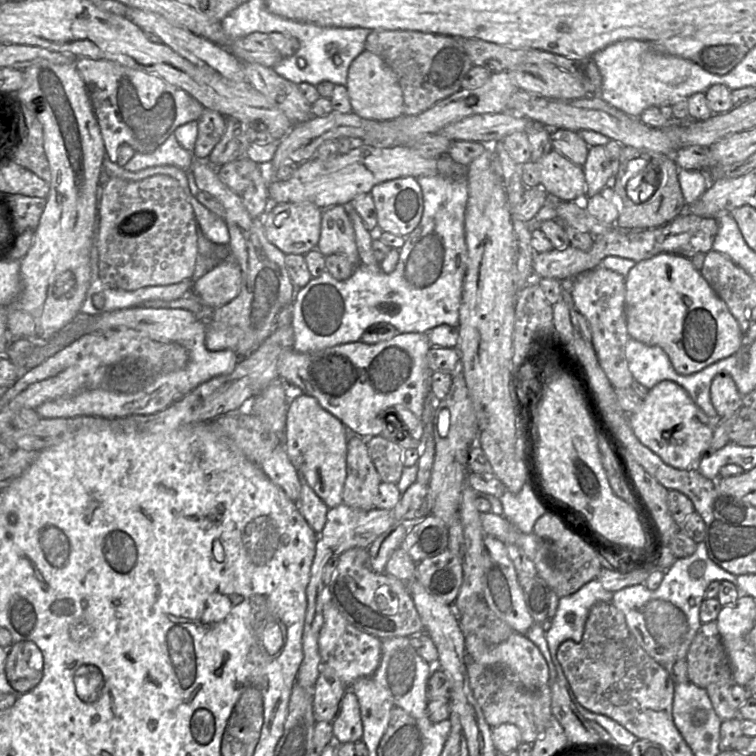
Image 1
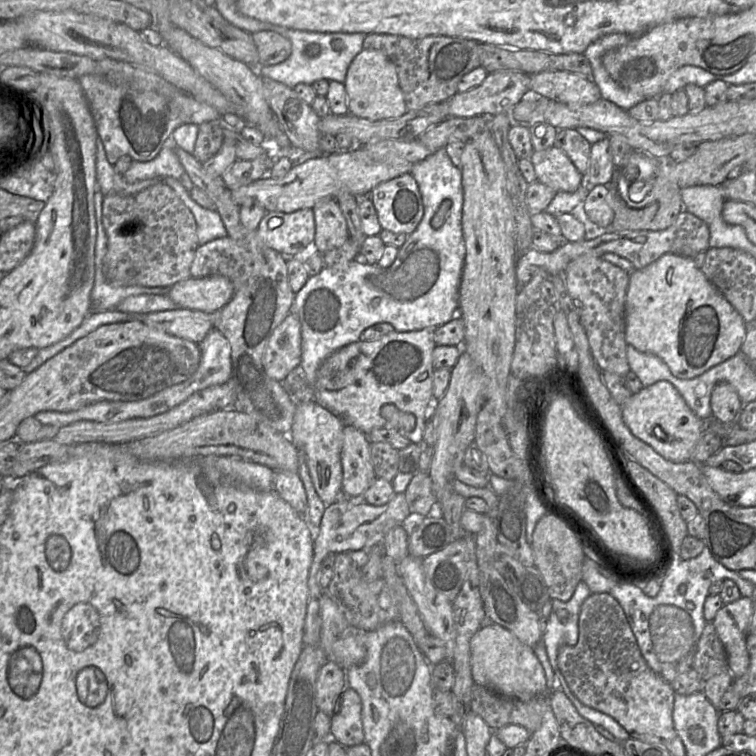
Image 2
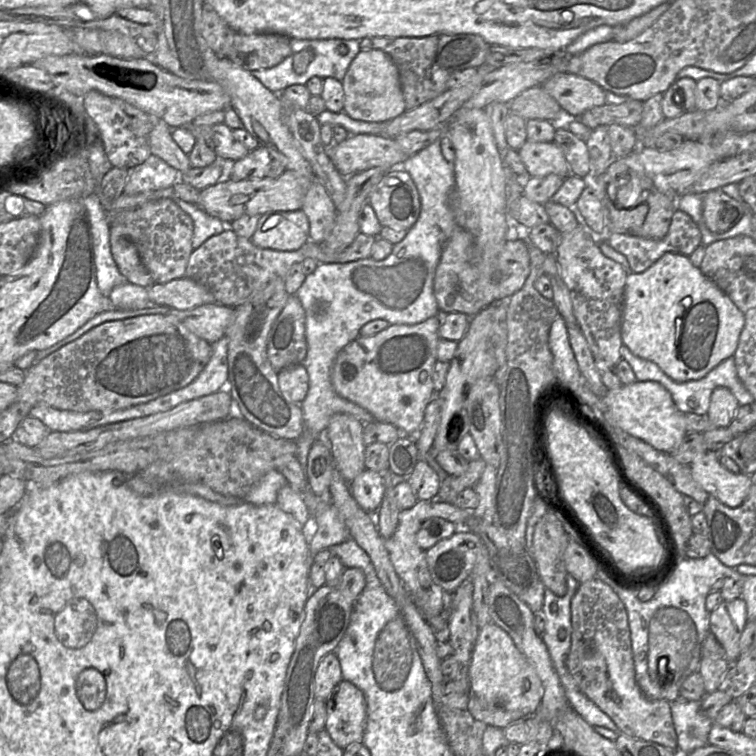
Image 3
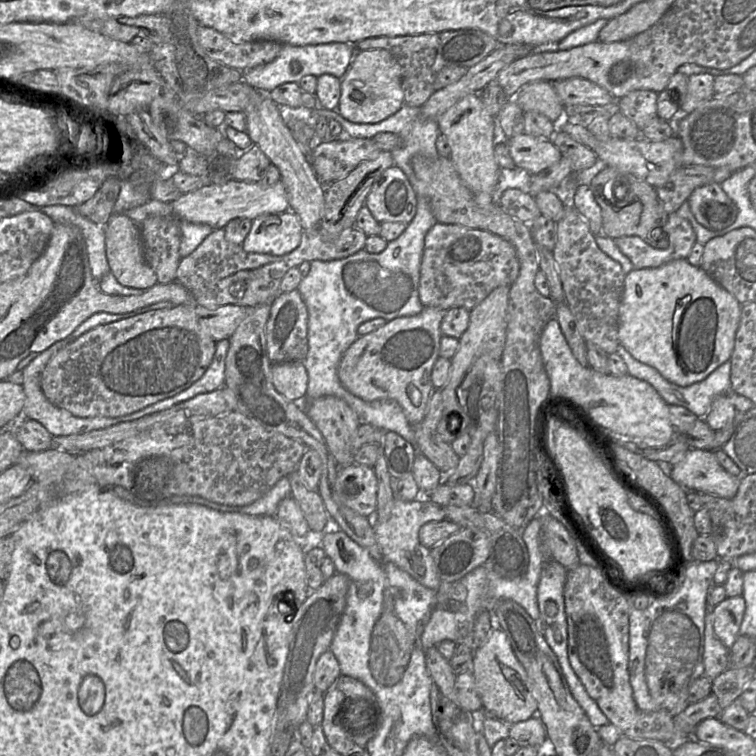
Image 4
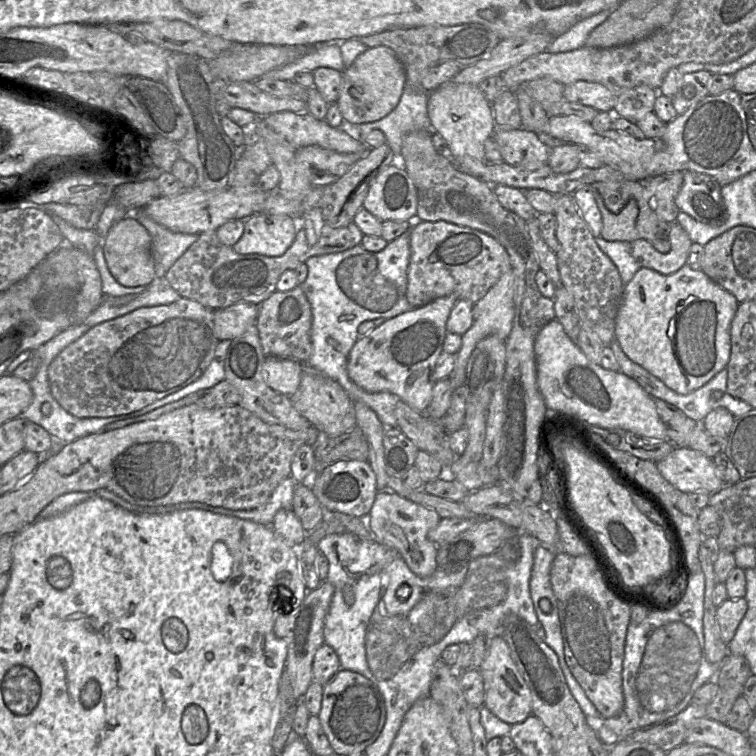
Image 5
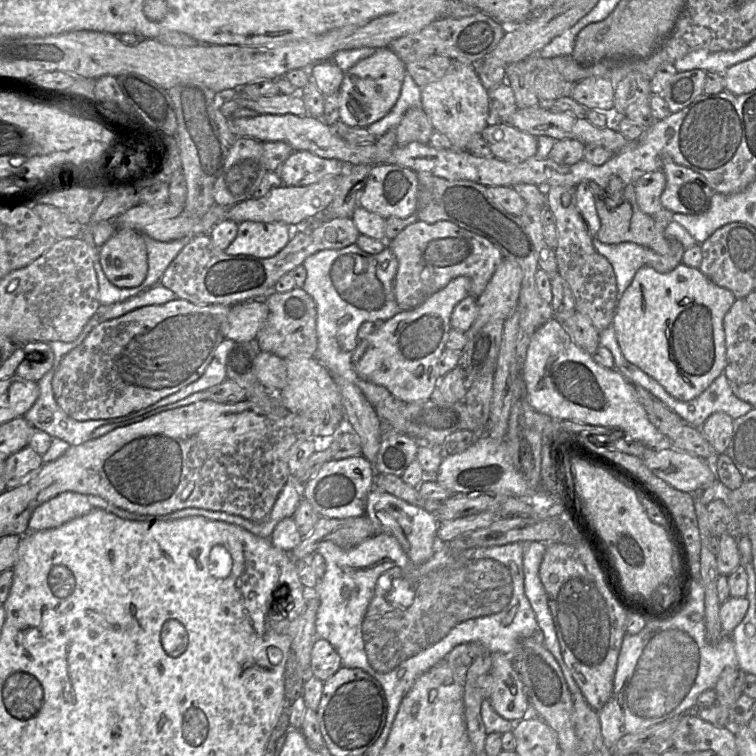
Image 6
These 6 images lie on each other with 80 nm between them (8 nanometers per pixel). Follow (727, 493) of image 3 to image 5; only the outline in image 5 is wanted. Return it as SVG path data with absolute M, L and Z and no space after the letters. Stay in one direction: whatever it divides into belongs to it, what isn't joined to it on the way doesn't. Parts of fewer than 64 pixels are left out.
M675 447L656 464L662 476L684 493L713 493L730 486L719 478L711 458L689 447Z

